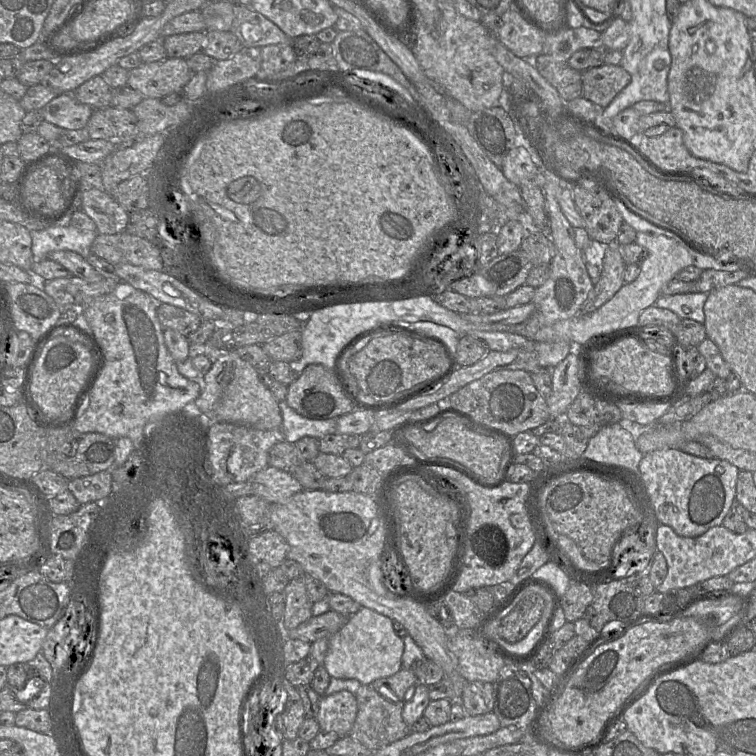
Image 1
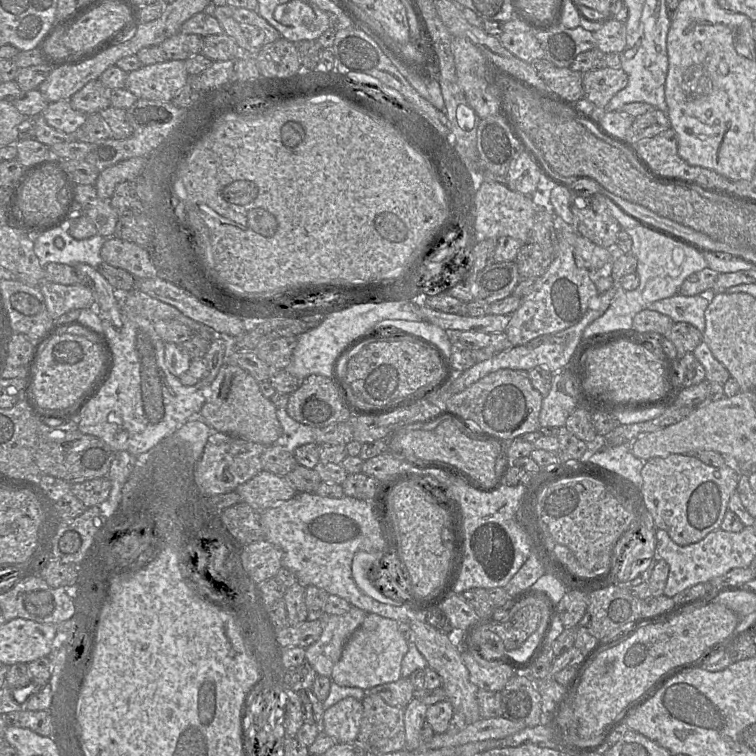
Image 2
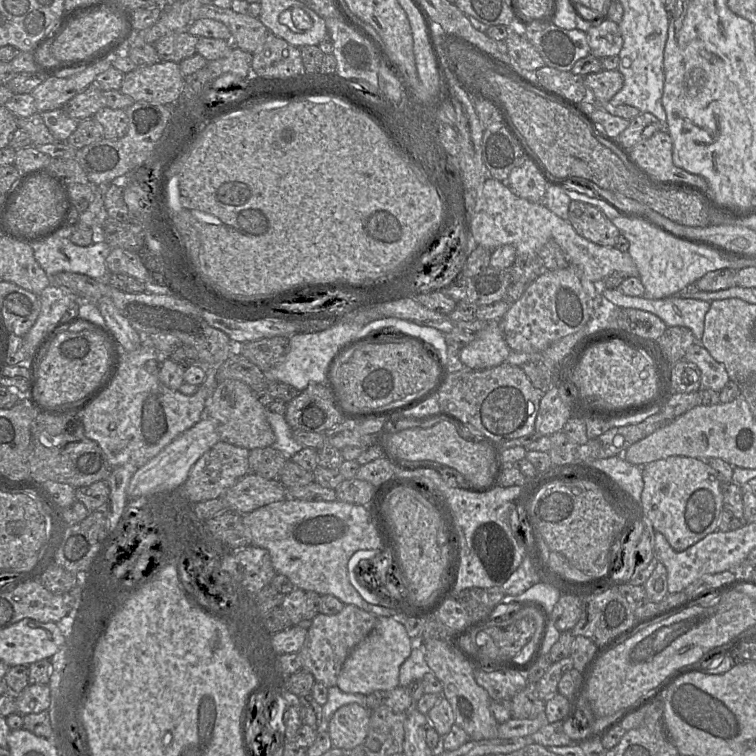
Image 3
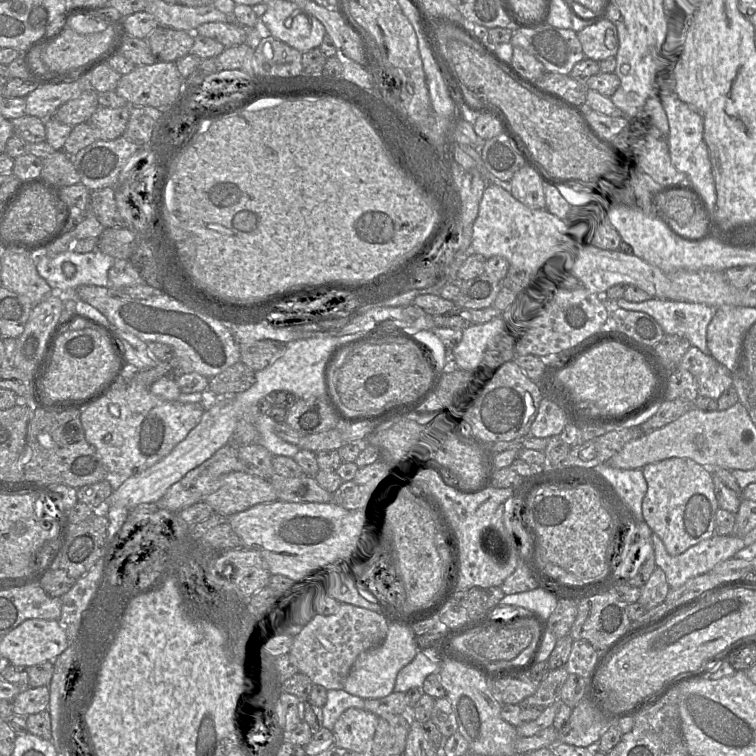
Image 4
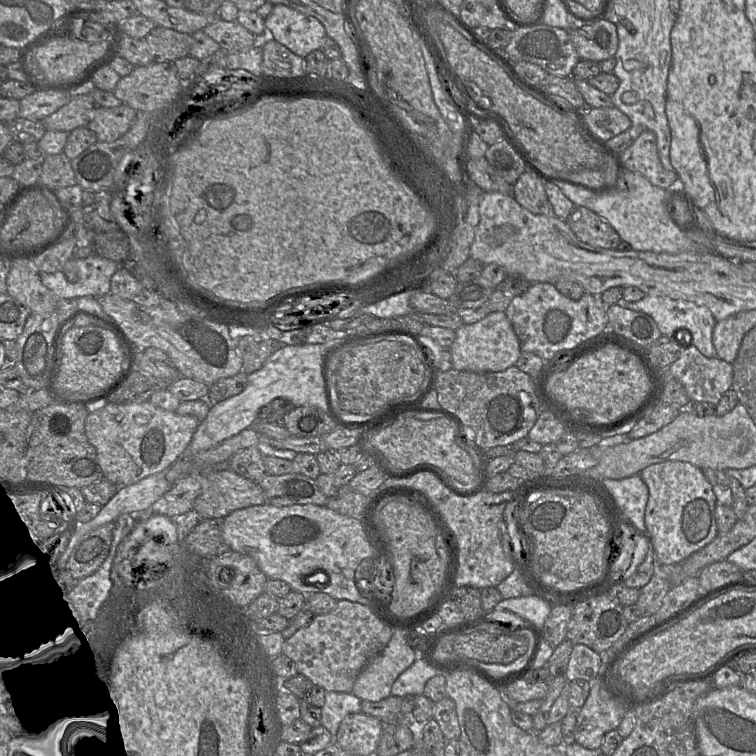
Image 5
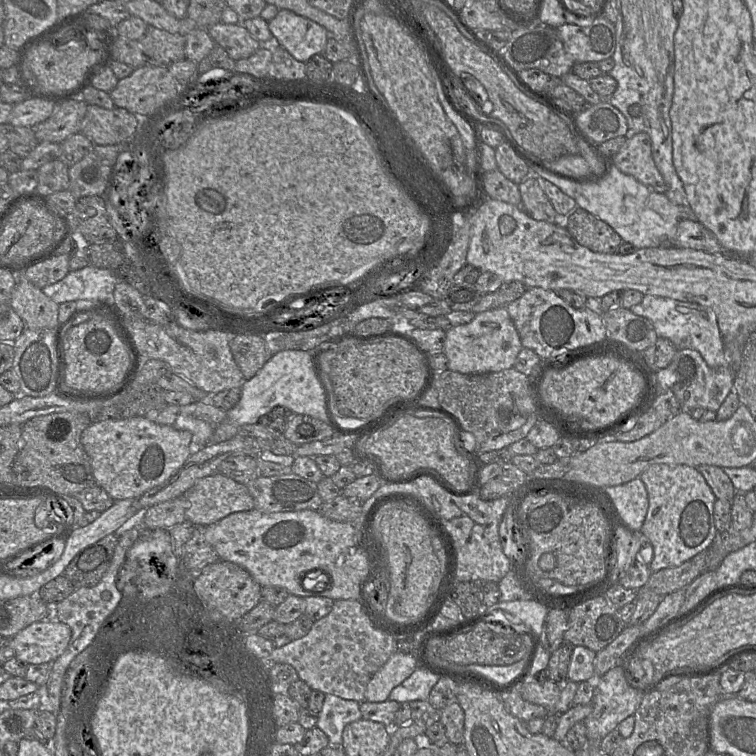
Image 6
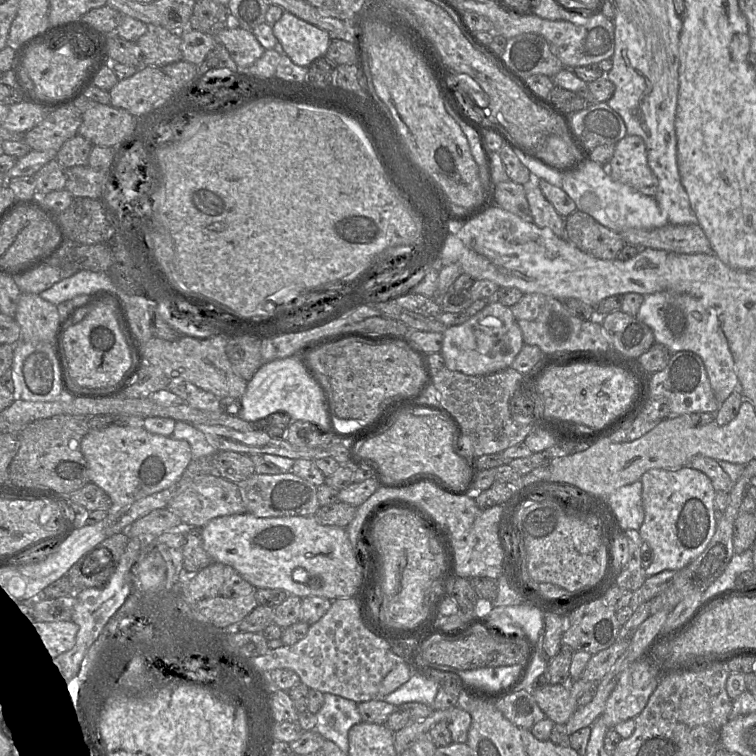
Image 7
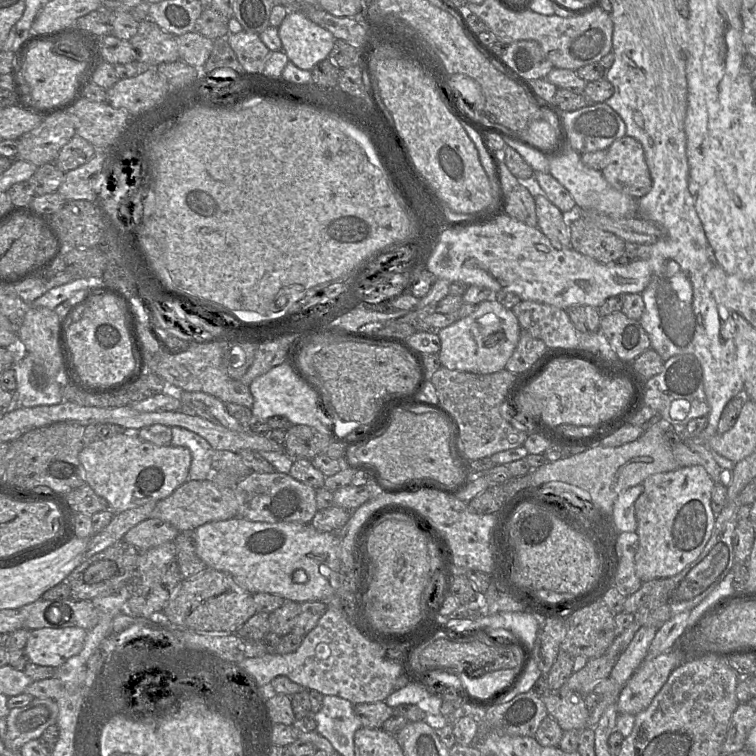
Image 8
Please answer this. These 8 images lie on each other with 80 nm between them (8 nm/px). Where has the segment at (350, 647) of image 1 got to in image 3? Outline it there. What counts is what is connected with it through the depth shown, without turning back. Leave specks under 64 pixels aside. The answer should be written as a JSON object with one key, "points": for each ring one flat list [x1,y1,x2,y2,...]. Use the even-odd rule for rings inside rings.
{"points":[[377,616,373,630,346,658,337,678,337,686,345,693,363,695,394,689,399,686,400,667,410,656,412,649,413,640,400,621,393,617]]}

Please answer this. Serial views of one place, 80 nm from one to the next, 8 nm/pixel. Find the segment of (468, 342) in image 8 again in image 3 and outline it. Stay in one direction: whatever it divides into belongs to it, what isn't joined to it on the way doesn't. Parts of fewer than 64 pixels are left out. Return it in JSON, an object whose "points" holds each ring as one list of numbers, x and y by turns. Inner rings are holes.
{"points":[[501,321,488,322,490,323,475,332,474,339,460,350,460,360,466,369,483,370,498,366,510,354]]}

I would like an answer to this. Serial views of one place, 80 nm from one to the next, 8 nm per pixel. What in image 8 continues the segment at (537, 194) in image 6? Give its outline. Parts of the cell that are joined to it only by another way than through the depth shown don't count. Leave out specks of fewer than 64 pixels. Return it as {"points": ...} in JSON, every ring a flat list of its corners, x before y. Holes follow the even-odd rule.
{"points":[[545,195,534,196,538,228,556,249,571,247,568,218]]}

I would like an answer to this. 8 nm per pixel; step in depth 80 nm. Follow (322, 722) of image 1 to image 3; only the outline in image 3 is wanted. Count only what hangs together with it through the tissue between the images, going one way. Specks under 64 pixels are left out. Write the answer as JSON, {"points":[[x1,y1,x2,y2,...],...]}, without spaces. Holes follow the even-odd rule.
{"points":[[357,703,341,706,327,725,332,746,353,749,362,746,369,729,370,710]]}

